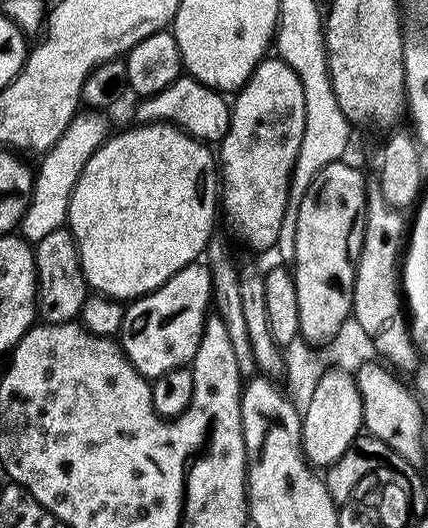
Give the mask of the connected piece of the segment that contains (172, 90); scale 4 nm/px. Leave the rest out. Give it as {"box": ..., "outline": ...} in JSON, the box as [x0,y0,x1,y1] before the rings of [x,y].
{"box":[134,74,231,146],"outline":[[[188,74],[178,76],[176,82],[164,86],[156,94],[139,99],[137,103],[134,116],[138,124],[172,124],[211,146],[221,145],[222,139],[228,134],[231,101],[217,88],[209,88]]]}

